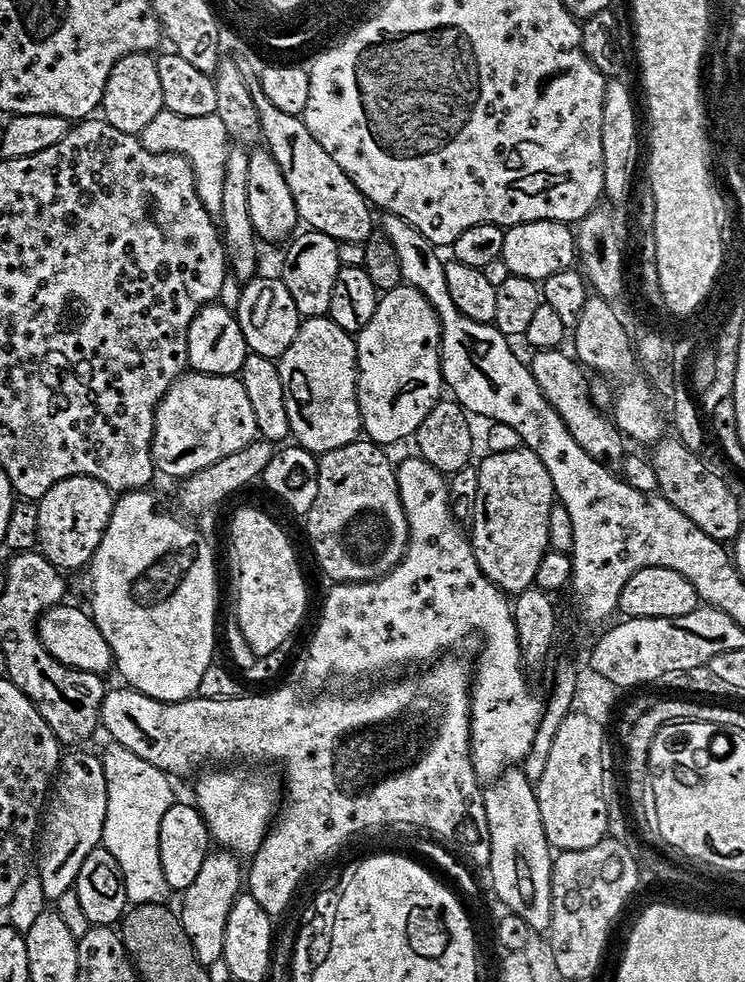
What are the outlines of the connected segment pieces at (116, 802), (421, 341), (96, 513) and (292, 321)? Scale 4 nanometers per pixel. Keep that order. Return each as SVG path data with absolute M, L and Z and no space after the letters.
M124 754L124 757L121 758L120 761L117 762L116 765L111 765L110 768L110 776L111 783L108 785L108 809L106 810L106 822L104 823L104 829L102 830L102 838L100 839L100 847L95 848L92 851L92 855L90 857L91 863L96 865L116 865L117 871L120 873L122 877L122 881L124 881L128 901L131 905L139 906L142 904L152 904L152 903L161 903L165 898L164 896L169 895L170 889L168 887L168 883L165 882L165 876L162 874L161 868L161 856L160 856L160 833L148 834L147 832L142 832L142 830L128 830L128 828L119 828L118 826L114 828L114 822L117 825L120 825L120 822L126 822L128 820L128 816L132 818L132 810L130 810L130 806L134 804L134 800L146 800L146 796L148 796L148 804L146 804L146 826L152 826L152 828L157 828L158 831L162 830L162 818L166 818L166 814L170 814L170 810L172 807L172 788L168 788L168 784L164 782L164 775L158 770L157 766L154 766L149 762L149 760L143 760L142 758L138 758L137 756L133 756L131 754Z
M391 289L389 292L383 293L379 297L376 309L374 310L374 318L370 318L370 322L366 327L358 333L356 340L356 400L360 404L360 416L364 420L364 432L376 444L400 444L403 440L411 441L415 437L416 431L422 426L422 422L426 422L426 418L432 412L432 407L441 399L440 391L445 391L443 374L440 371L440 324L436 312L432 308L427 298L420 298L422 294L416 296L418 290L414 292L398 292Z
M70 478L66 482L58 482L58 486L51 488L47 494L38 501L38 548L42 555L57 570L63 568L84 568L91 565L96 556L98 546L104 537L106 526L112 517L114 507L113 493L108 487L94 478Z
M280 278L256 279L249 279L243 285L234 308L236 319L240 321L251 355L279 361L286 354L286 350L290 350L294 338L298 338L302 317L298 306L294 306L294 298Z

